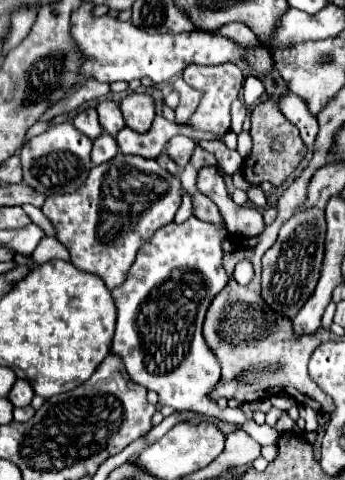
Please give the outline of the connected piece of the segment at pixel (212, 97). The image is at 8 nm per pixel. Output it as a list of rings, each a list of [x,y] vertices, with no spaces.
[[[221,63],[221,65],[189,65],[183,71],[183,79],[187,85],[193,89],[201,91],[201,103],[195,109],[195,113],[189,119],[189,127],[203,131],[203,133],[213,133],[217,139],[223,139],[229,129],[231,129],[231,117],[229,117],[229,107],[231,101],[239,95],[243,87],[243,71],[235,63]]]

